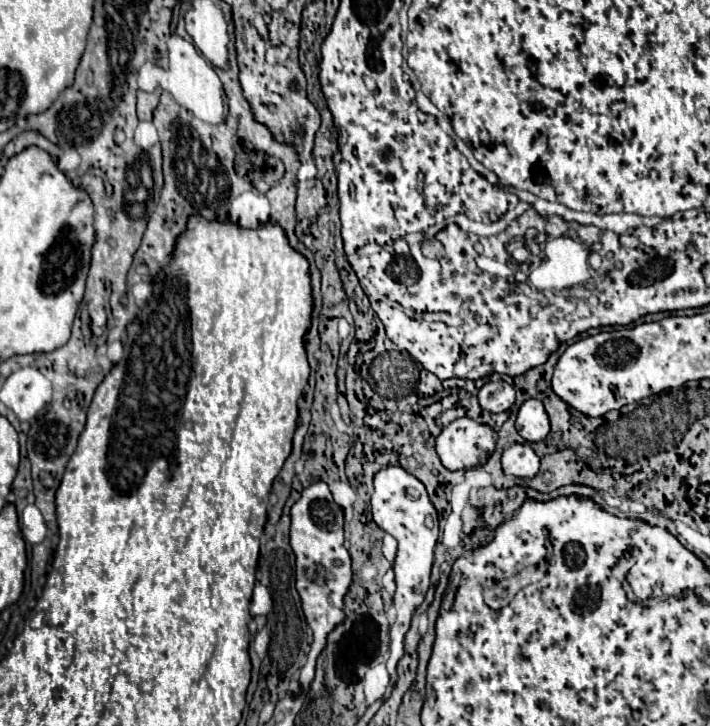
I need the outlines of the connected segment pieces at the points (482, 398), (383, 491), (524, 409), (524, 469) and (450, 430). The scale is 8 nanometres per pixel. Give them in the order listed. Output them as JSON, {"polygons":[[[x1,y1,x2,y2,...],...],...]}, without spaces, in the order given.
{"polygons":[[[487,381,479,389,479,405,485,411,501,413,507,411,515,403,515,389,505,381]],[[385,467,381,471,375,473,373,477,373,495,371,495,370,507,373,513,373,519,377,521,377,525,391,533,399,547,397,547,397,557,393,563,393,571,395,571,395,595,393,595,393,603,395,603,395,623,390,627,390,652,387,659,387,671,391,673,391,683,387,687,385,699,389,697,395,681,397,681,397,673,395,673,395,665,397,661,403,657,405,649,403,649,403,637,409,629,411,623,411,615,415,611,415,607,421,605,427,589,429,589,429,575,431,575,431,565,433,565,433,549,437,543,437,533,439,533,439,521,437,521,437,511,433,507,433,503,429,501,427,489,425,485,415,479,411,473,407,473,401,467]],[[527,399,517,413,517,431,519,435,533,443,533,441,543,441,547,437,549,429,549,419,545,413,545,407,539,399]],[[513,443,503,451,503,471,515,477,535,477,539,471,539,457,529,443]],[[459,417,439,433,435,449,449,471,479,467,495,449,495,431,471,417]]]}

